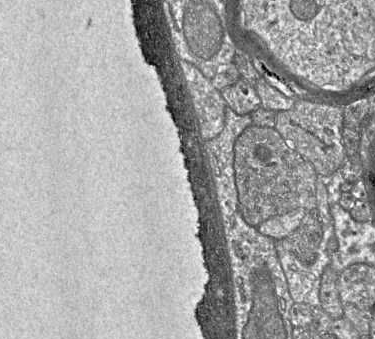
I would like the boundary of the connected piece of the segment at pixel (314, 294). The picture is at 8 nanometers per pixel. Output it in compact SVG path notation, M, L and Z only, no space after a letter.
M333 222L323 226L322 240L317 249L317 256L312 264L303 264L286 245L286 240L275 242L288 290L294 303L305 303L313 308L321 306L320 287L324 270L330 266L330 254L327 244L335 235Z

